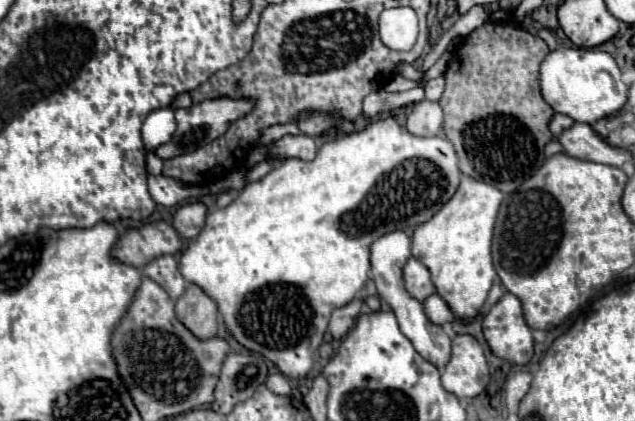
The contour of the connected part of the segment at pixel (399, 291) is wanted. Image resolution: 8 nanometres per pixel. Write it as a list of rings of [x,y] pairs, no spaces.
[[[389,232],[389,234],[381,236],[371,246],[373,280],[375,280],[379,296],[393,308],[393,312],[399,320],[401,332],[413,342],[413,346],[417,348],[417,352],[421,356],[425,356],[425,360],[429,360],[431,364],[437,364],[437,368],[443,368],[451,356],[451,338],[447,336],[447,332],[439,324],[429,322],[429,318],[425,316],[423,302],[419,302],[417,298],[413,298],[407,292],[405,282],[403,282],[403,266],[407,264],[409,258],[411,258],[411,240],[405,232]]]

